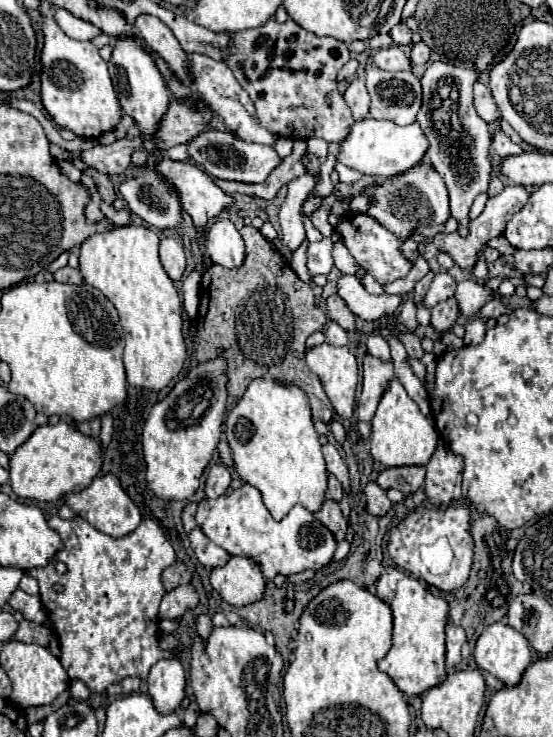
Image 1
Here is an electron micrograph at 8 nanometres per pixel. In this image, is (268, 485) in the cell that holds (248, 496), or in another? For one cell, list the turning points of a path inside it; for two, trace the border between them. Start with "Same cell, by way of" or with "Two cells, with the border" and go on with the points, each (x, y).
Two cells, with the border (245, 482), (253, 485), (260, 491), (266, 509), (270, 511), (276, 521), (281, 521), (290, 512), (290, 509), (297, 504), (303, 505), (314, 514)

